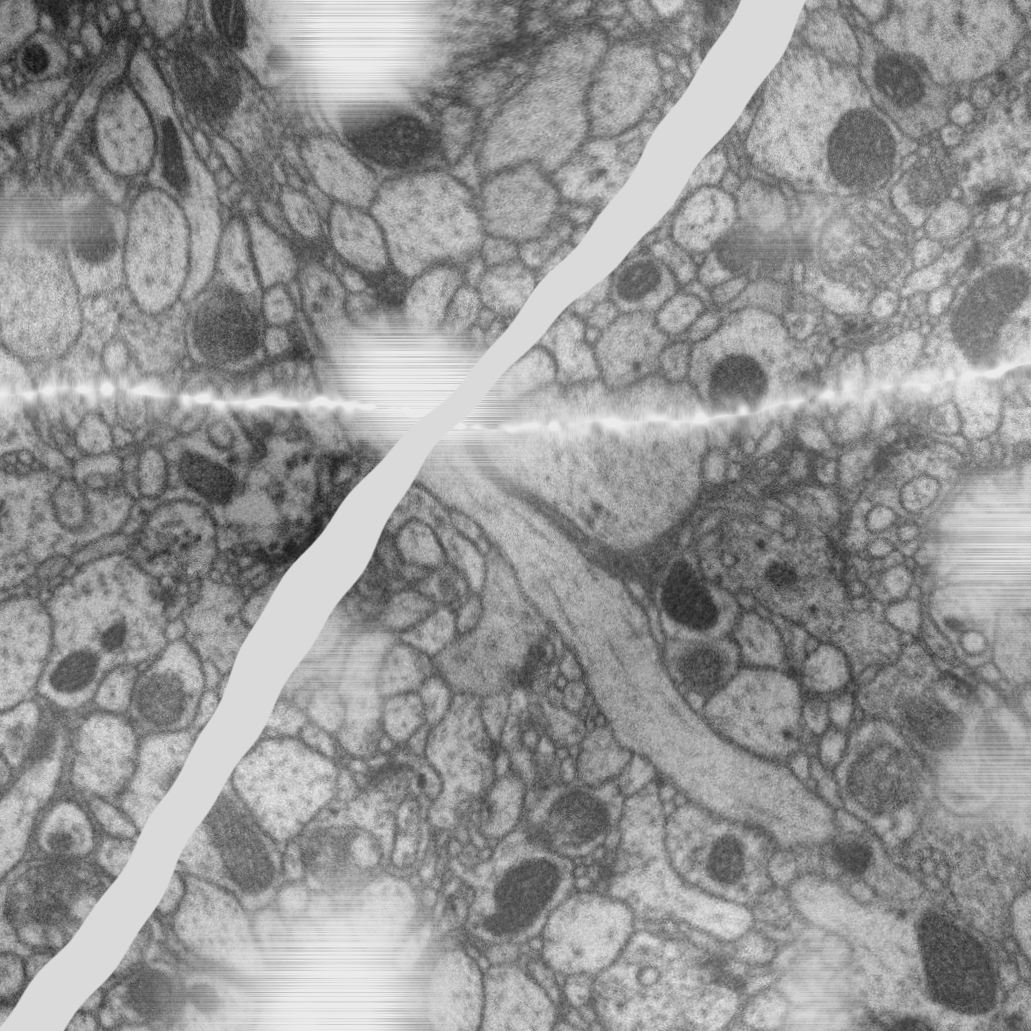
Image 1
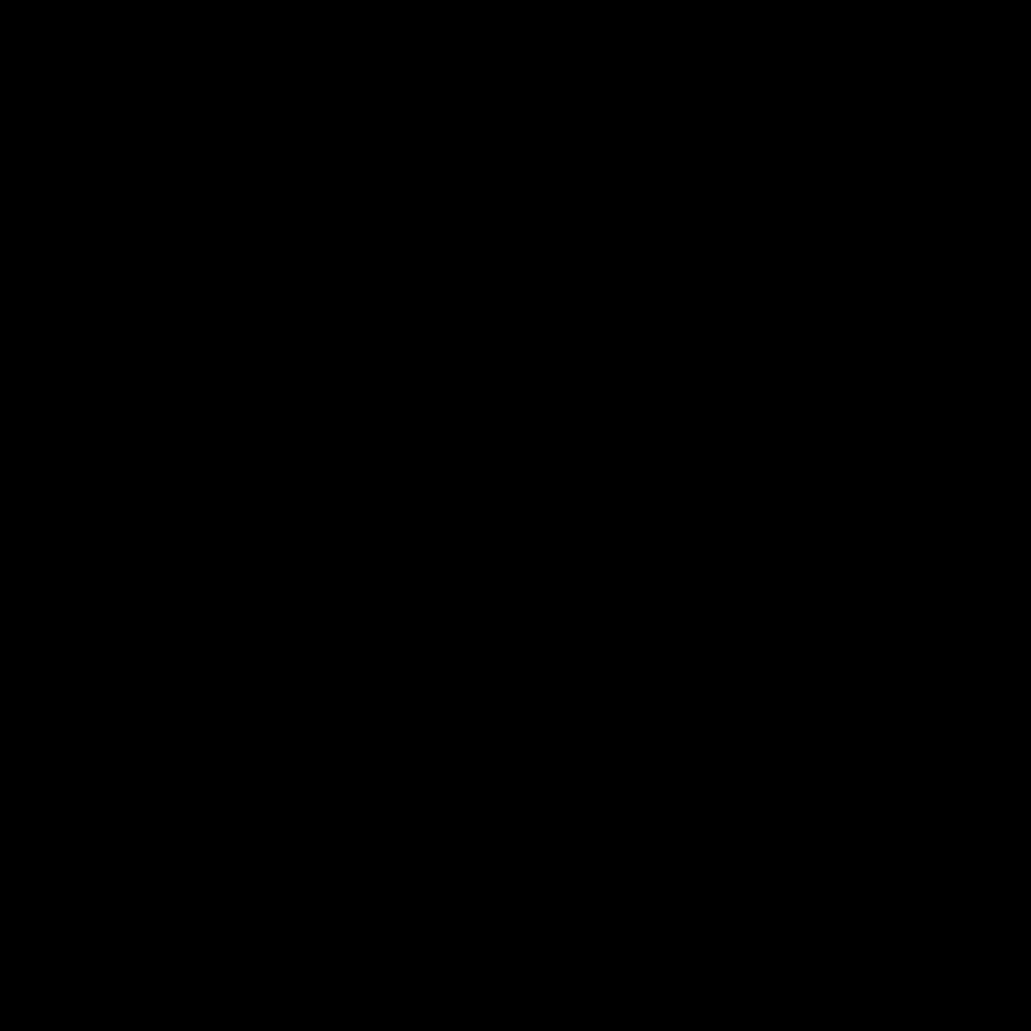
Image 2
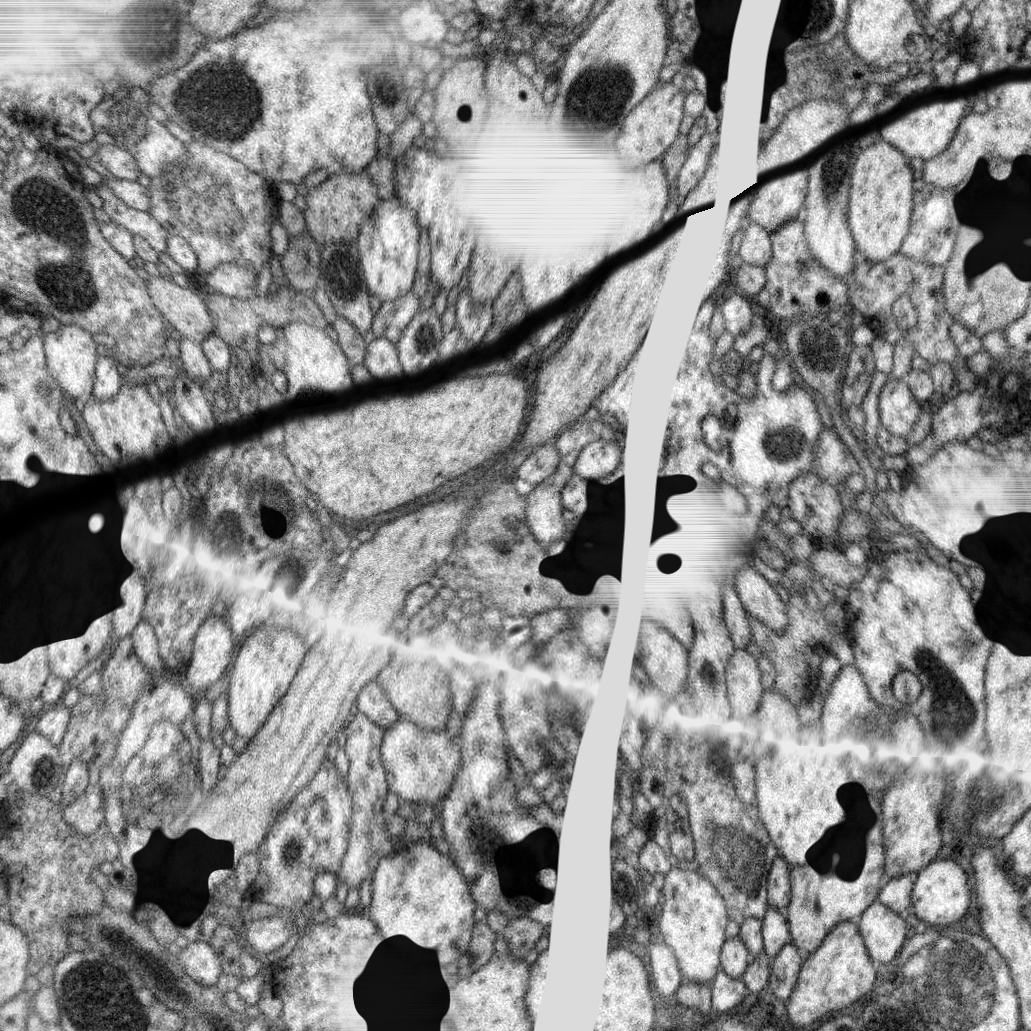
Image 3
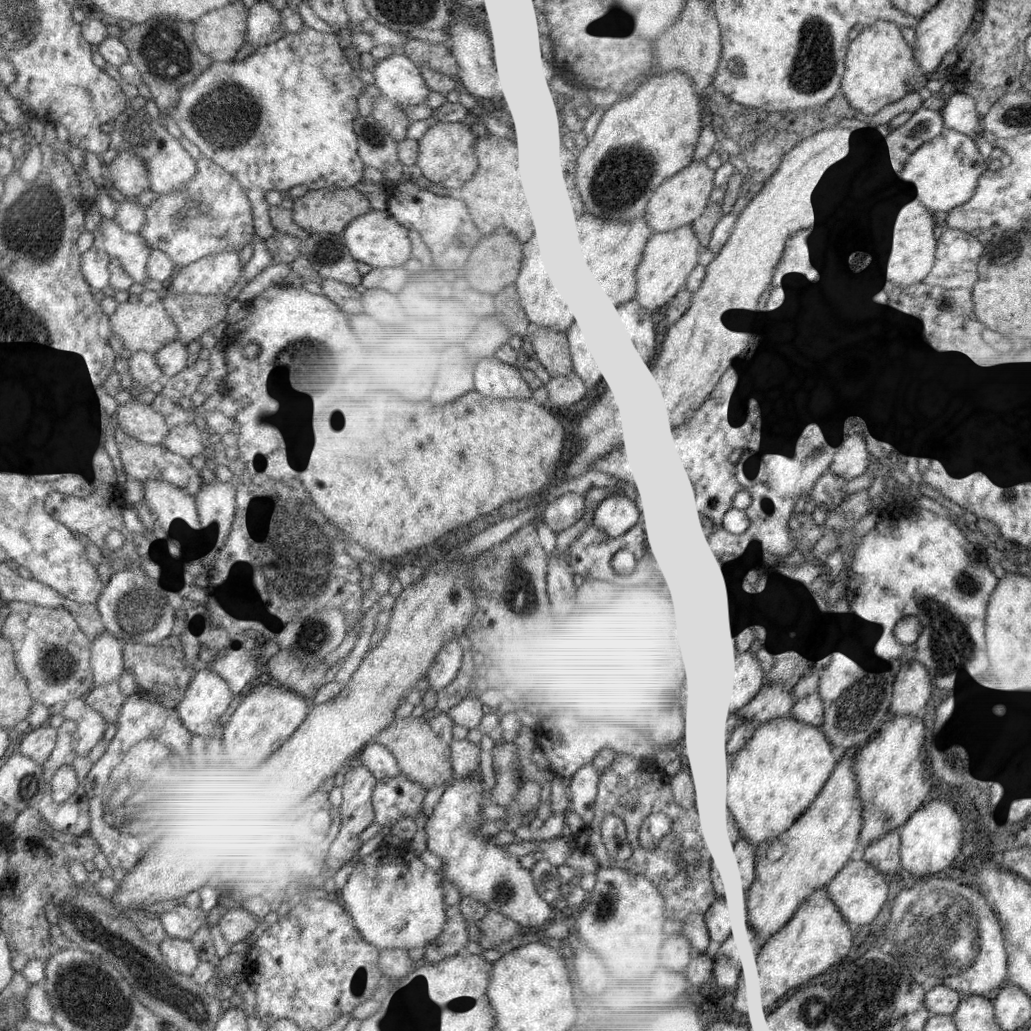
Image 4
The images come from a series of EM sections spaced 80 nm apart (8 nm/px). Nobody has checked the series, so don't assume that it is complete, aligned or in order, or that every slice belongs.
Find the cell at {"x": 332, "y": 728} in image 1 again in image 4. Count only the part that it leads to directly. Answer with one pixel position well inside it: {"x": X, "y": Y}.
{"x": 744, "y": 682}

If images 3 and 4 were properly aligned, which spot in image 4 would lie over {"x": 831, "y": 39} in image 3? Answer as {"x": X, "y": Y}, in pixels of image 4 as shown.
{"x": 832, "y": 85}

